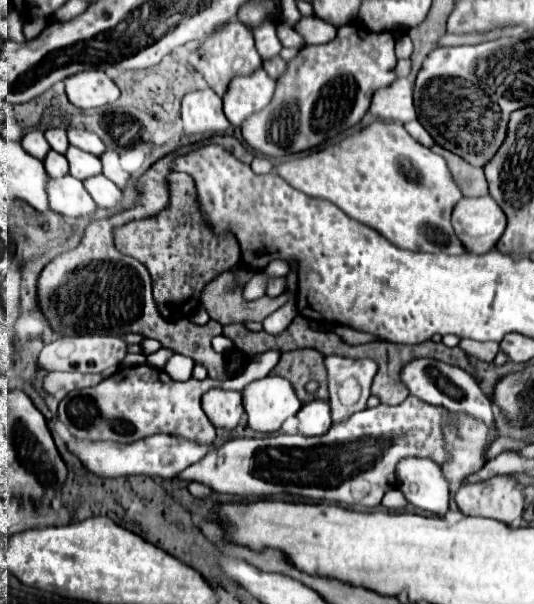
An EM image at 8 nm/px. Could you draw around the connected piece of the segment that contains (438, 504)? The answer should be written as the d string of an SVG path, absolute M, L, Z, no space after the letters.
M428 458L402 460L398 464L398 484L412 506L436 516L444 516L448 512L450 486L436 462Z

